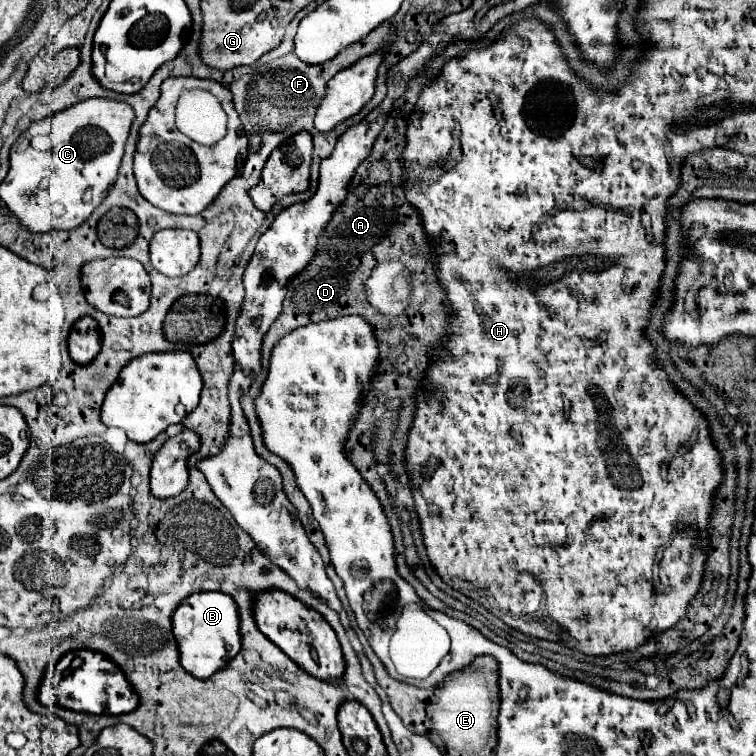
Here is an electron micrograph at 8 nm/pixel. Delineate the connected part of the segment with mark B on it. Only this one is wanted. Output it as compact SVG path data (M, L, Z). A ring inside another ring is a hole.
M199 592L185 598L173 614L173 634L177 638L181 664L185 664L185 670L197 678L207 680L225 668L227 662L241 652L239 624L239 608L229 594Z

